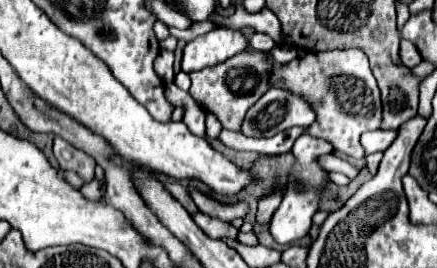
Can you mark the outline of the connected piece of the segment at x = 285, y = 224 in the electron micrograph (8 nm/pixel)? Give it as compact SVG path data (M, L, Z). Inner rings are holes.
M301 134L295 140L291 152L295 154L297 164L295 164L295 170L293 170L293 180L291 180L291 186L289 186L289 194L283 196L283 202L275 210L275 214L271 218L271 224L269 224L269 232L271 232L273 240L279 242L279 244L293 244L293 242L301 240L309 232L311 216L317 212L317 202L319 202L315 188L321 186L327 180L327 172L317 164L317 156L329 154L329 152L333 152L333 148L325 140Z

